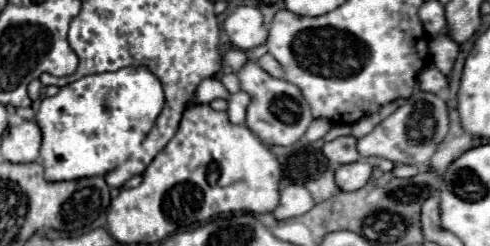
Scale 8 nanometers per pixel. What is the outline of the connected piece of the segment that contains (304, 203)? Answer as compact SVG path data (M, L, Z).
M289 184L281 190L281 200L279 200L279 206L273 210L273 216L277 220L287 220L309 212L313 206L315 206L315 200L303 184Z

